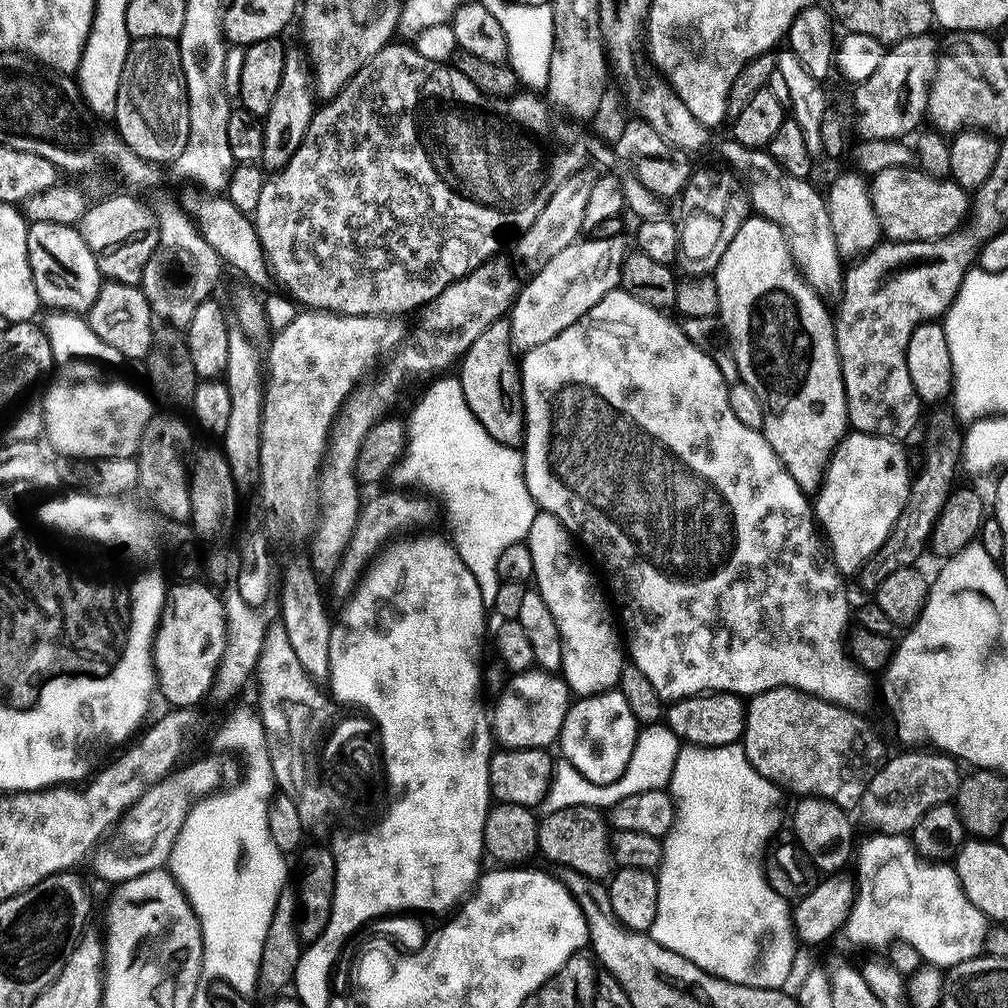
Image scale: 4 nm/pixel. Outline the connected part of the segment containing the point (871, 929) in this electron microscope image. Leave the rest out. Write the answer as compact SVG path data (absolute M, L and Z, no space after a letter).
M872 834L869 837L861 848L859 845L858 860L860 856L862 863L872 865L868 868L864 885L859 885L857 898L842 929L843 935L848 935L849 942L883 949L894 939L904 940L914 946L914 950L918 950L921 961L928 963L929 960L930 963L937 964L940 970L947 970L958 962L981 955L990 936L990 921L964 893L955 867L944 862L925 862L917 856L907 835Z

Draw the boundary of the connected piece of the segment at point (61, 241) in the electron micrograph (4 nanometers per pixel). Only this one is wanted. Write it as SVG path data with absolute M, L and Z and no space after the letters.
M34 222L28 225L28 261L45 309L60 314L84 314L94 306L102 277L96 255L86 246L79 227L58 222Z

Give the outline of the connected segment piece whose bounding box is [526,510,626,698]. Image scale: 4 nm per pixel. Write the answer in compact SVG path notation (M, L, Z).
M540 510L530 526L526 543L534 558L535 591L546 602L550 614L554 614L554 622L558 622L564 647L564 683L580 698L615 689L626 663L622 636L615 623L612 625L604 621L604 596L592 581L591 570L576 553L573 533L554 514Z

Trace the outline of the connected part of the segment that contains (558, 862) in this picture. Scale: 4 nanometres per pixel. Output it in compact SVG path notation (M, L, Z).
M584 804L544 812L538 820L539 855L553 860L553 865L578 870L587 876L604 878L613 871L614 861L610 851L610 828L601 809L587 808Z

